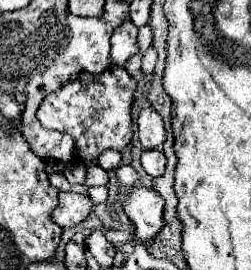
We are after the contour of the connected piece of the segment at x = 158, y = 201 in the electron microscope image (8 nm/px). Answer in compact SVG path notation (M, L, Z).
M135 185L123 201L123 211L133 223L135 239L149 241L163 227L163 205L165 201L151 187Z

